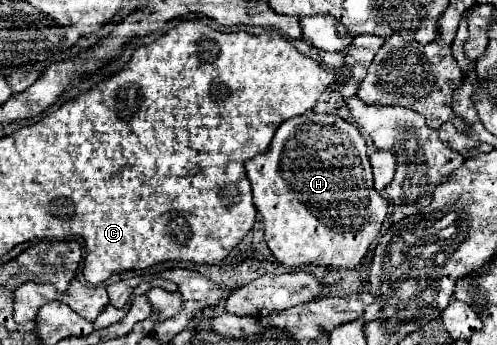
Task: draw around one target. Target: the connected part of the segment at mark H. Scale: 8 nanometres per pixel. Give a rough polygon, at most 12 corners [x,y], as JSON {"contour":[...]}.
{"contour":[[309,112],[245,164],[275,260],[351,270],[389,202]]}

